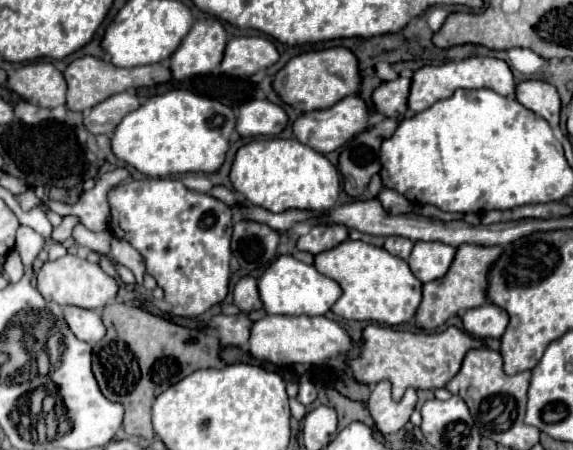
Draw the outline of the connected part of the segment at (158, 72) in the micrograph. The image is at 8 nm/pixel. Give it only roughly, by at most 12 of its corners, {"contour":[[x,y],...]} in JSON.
{"contour":[[95,56],[65,72],[67,108],[87,112],[171,78],[167,64],[117,68]]}

